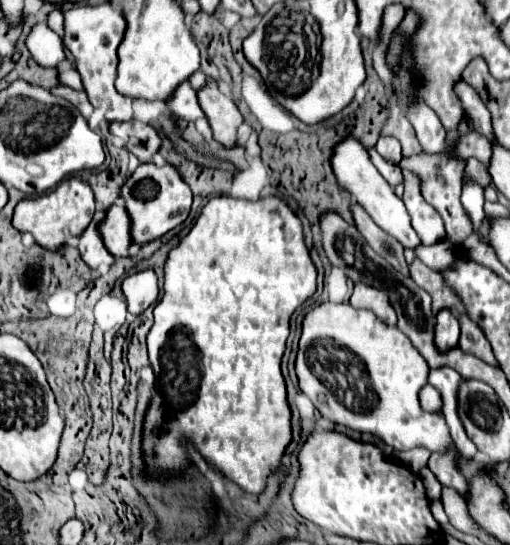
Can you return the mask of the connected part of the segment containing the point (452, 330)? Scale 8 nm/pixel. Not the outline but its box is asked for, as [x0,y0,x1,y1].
[436,308,460,352]

